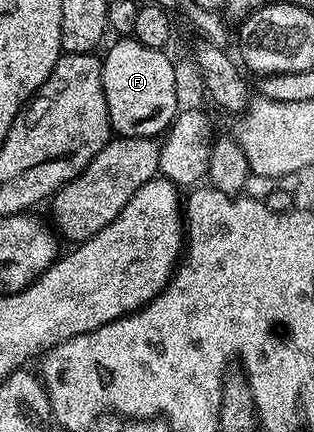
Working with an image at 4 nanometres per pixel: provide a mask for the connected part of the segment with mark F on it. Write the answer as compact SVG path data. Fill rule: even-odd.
M118 38L101 57L104 98L110 127L120 136L158 138L173 123L180 111L178 76L174 64L161 48L149 48L133 38Z

